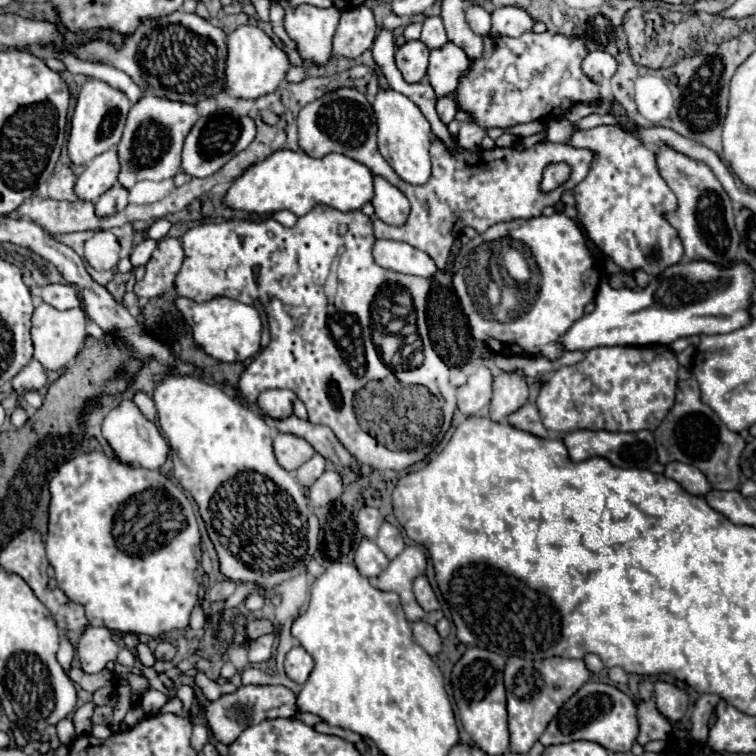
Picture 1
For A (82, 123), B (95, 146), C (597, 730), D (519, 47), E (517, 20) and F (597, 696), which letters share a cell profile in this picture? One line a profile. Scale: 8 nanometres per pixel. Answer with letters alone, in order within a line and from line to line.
A B
C F
D
E

